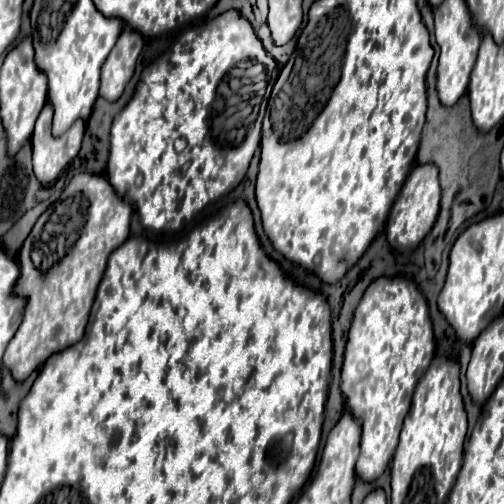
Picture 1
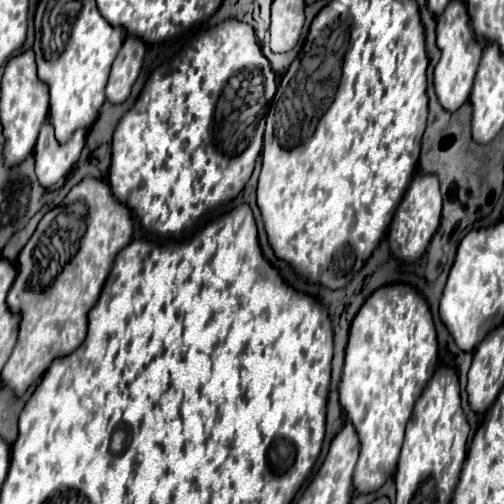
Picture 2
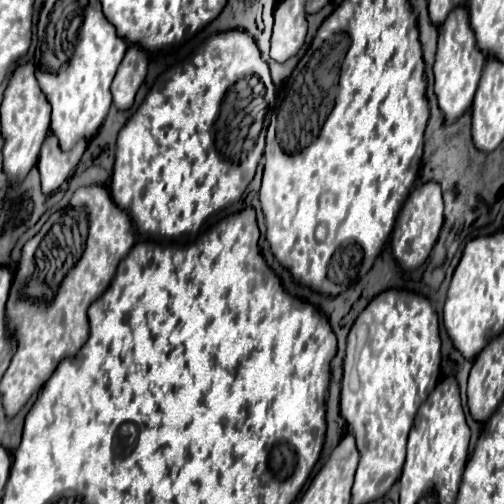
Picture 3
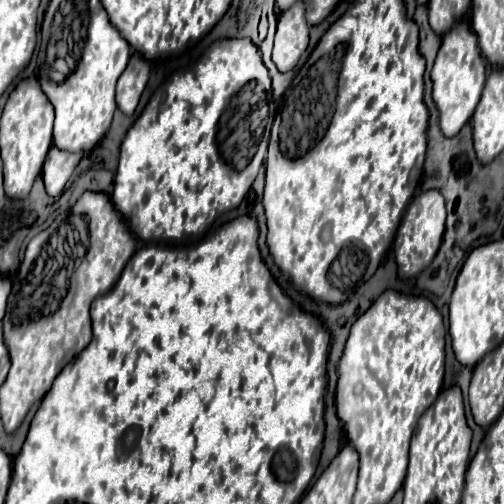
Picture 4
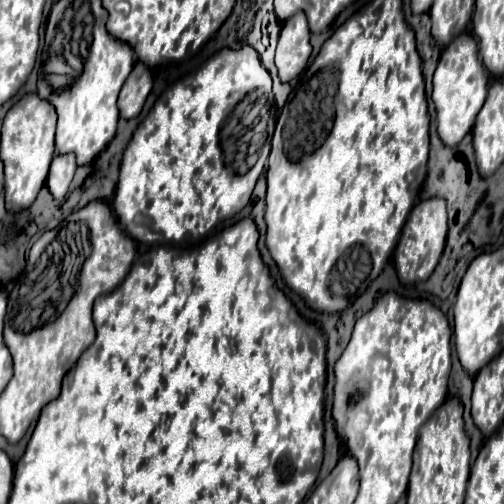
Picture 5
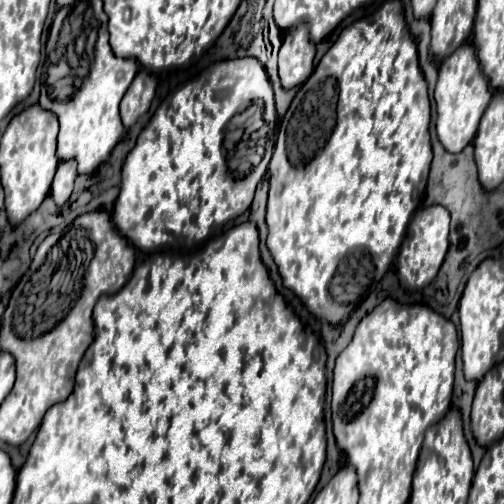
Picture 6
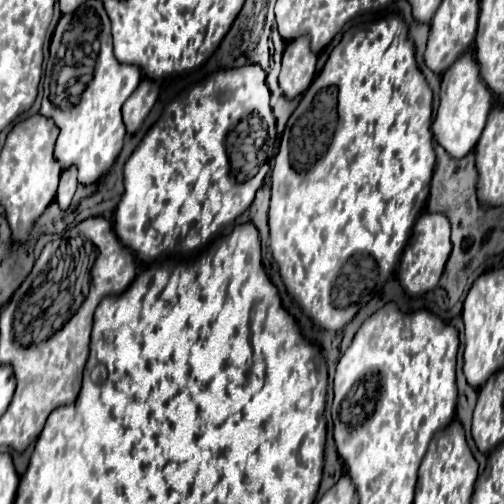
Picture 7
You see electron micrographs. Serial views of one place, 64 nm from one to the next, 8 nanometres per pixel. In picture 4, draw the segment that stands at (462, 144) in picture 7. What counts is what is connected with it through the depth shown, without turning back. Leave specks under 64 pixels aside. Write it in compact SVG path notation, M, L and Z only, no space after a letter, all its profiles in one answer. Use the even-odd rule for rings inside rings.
M462 20L442 36L442 46L438 50L438 56L432 68L432 80L434 80L432 98L440 110L440 130L446 136L458 134L460 128L474 114L476 104L480 100L482 86L484 86L484 78L486 78L486 62L480 56L480 48L476 44L474 32L470 30L468 22Z

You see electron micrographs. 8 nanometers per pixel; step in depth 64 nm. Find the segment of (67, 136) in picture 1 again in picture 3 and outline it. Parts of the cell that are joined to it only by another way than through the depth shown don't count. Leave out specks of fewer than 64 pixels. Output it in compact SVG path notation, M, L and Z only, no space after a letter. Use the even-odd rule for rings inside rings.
M52 130L48 132L40 150L40 160L38 160L38 172L40 172L44 194L52 194L56 188L62 186L62 182L68 180L68 176L80 162L86 150L86 144L88 144L86 140L80 140L80 144L74 144L72 150L64 152L60 150L58 140L52 134Z

